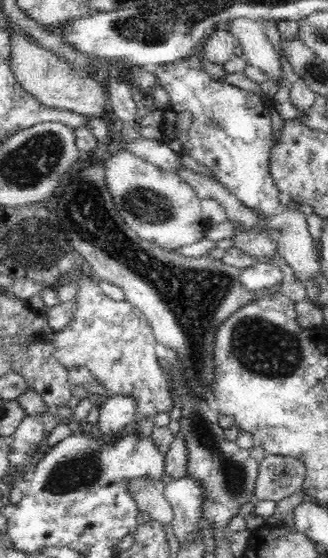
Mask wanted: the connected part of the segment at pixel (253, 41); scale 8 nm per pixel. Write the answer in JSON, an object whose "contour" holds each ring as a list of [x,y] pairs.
{"contour":[[[245,17],[232,19],[229,24],[229,33],[241,45],[242,55],[248,63],[258,67],[268,75],[269,80],[272,79],[278,84],[282,74],[279,54],[263,31],[262,22],[256,22]]]}

